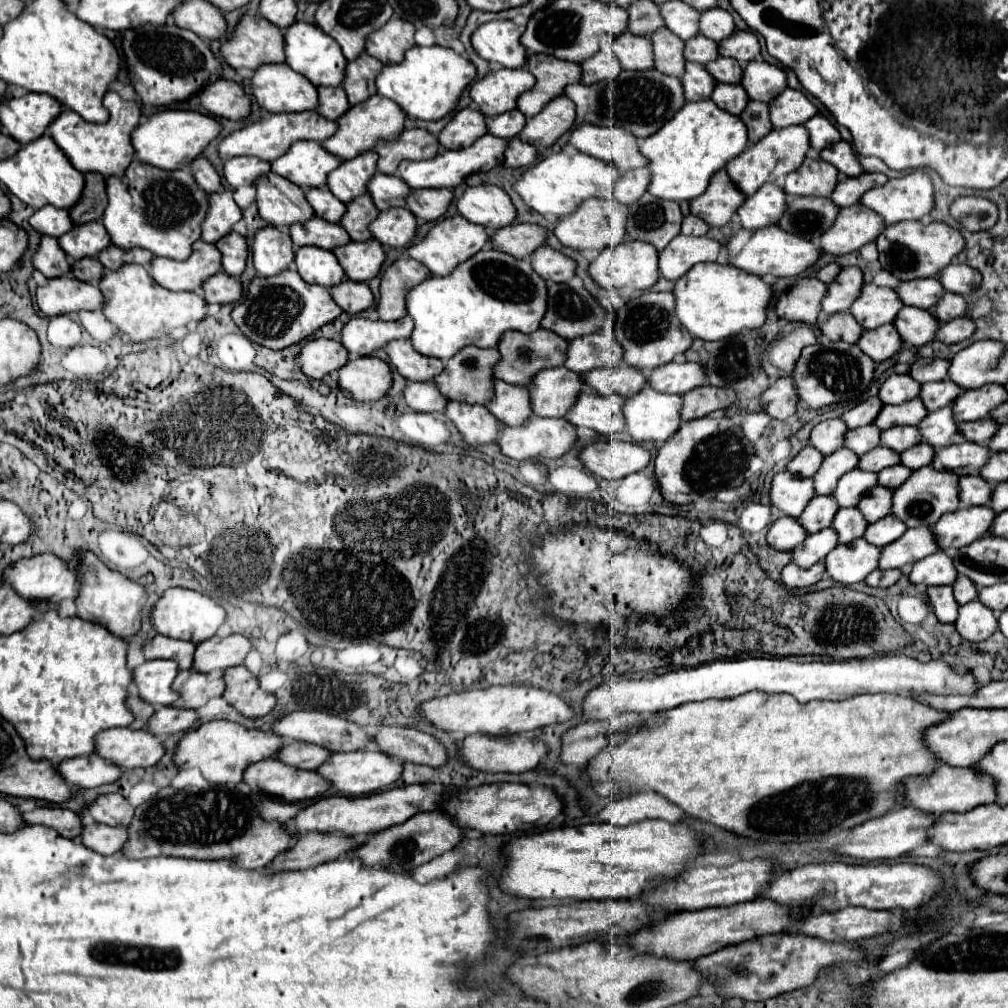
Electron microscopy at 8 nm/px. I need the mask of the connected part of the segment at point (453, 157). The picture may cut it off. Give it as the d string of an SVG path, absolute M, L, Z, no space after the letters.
M485 134L479 140L475 140L471 146L461 148L461 150L445 150L437 154L435 158L429 160L403 160L397 168L399 178L409 186L409 188L457 188L469 174L475 172L487 172L493 166L503 162L503 150L505 150L505 140Z

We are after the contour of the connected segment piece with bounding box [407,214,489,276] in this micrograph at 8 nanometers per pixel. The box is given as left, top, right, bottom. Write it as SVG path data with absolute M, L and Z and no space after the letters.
M455 214L455 216L451 216L451 218L439 220L439 222L427 232L427 236L425 236L421 242L417 242L417 244L413 244L413 246L407 248L407 254L409 254L413 260L417 260L417 262L421 262L423 266L427 266L431 274L435 274L435 276L445 276L449 270L453 270L453 266L457 266L457 262L463 262L465 258L471 258L473 254L477 254L477 252L487 244L487 238L489 238L489 236L487 236L487 232L485 232L483 226L471 224L469 220L465 220L465 218L461 218L459 214Z

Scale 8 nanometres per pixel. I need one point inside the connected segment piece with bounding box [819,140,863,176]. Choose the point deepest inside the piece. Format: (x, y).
(840, 154)

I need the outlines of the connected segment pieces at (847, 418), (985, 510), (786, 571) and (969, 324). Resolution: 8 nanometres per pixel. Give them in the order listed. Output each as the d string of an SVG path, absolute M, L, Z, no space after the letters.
M869 398L865 402L859 402L855 408L847 410L841 414L841 420L845 422L845 426L849 428L859 428L859 426L867 426L873 422L877 410L881 410L881 400L879 398Z
M969 506L957 508L955 512L943 514L937 524L931 526L931 532L941 550L963 548L969 542L985 536L989 532L989 522L995 514L989 506Z
M791 562L781 570L781 584L785 588L807 588L817 584L823 578L823 562L817 562L809 570L801 570L799 566L793 566Z
M963 316L961 318L953 318L953 320L949 320L949 322L939 326L935 340L945 342L945 344L955 344L955 342L961 342L961 340L969 338L973 334L973 330L975 330L975 322L973 320L963 318Z

